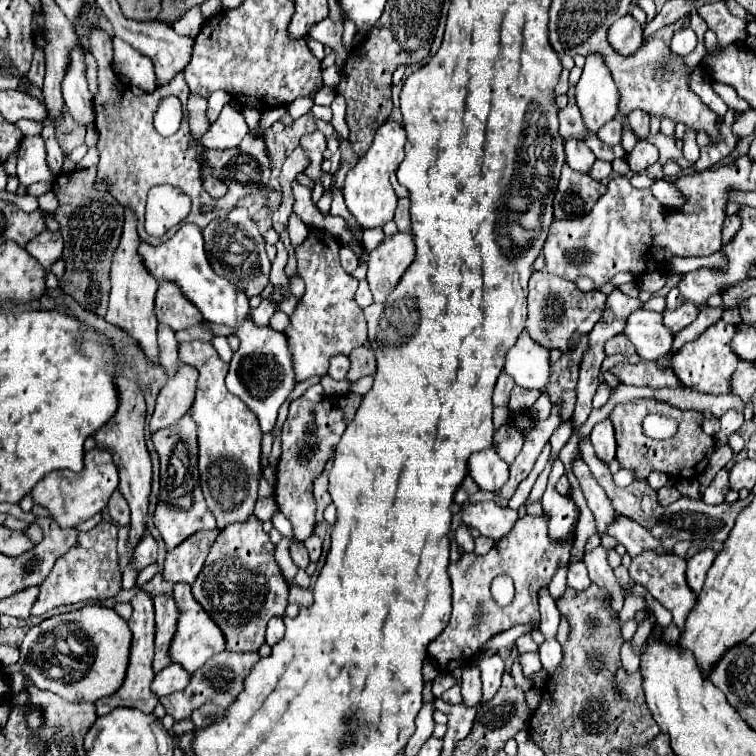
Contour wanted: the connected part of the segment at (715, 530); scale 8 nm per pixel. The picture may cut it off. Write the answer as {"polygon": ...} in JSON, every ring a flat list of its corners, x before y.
{"polygon":[[583,438,581,440,581,452,583,452,585,464,589,466,591,474,599,482,599,486,607,492,607,496,613,502,615,510,619,510,621,516,627,516,627,518,639,522,641,526,645,526,665,546,665,550,669,550,669,552,673,550,673,544,675,542,681,542,681,540,725,542,727,536,729,536,729,532,731,532,731,528,735,526,735,518,751,502,751,498,747,498,747,500,737,500,733,504,723,502,723,504,717,504,717,506,709,506,709,504,705,504,701,500,691,500,691,498,685,498,683,496,683,498,679,498,677,502,673,502,669,506,661,506,657,502,657,494,649,488,647,480,635,480,627,488,617,488,613,484,613,478,611,478,611,472,609,472,607,464,605,462,599,462,599,458,595,456,589,438]]}

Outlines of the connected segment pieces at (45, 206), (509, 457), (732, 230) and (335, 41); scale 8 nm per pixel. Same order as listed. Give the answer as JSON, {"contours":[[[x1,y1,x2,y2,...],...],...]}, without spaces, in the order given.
{"contours":[[[47,192,47,194,39,196,37,200,39,200,41,210,45,210,45,212,55,212,57,210,57,198,55,198,53,192]],[[509,424,501,426,499,432,495,432,495,444,497,444,499,456,501,456,507,464,511,464,511,462,517,458,517,454,521,452,523,440,525,440,523,434,521,434,517,428,509,426]],[[736,215,727,216,723,223,722,245,727,245,741,227,741,219]],[[325,18,321,24,315,24,311,28,309,36,319,40,323,46,331,48,331,52,335,52,335,64,341,70,349,54,349,50,343,44,343,22,333,22,331,18]]]}

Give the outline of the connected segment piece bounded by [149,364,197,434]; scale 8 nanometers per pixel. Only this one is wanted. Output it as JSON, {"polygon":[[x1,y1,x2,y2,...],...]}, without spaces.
{"polygon":[[183,364,157,396,157,406,149,424,151,434,155,434,155,430,173,426,175,422,179,422,179,418,183,418,183,414,187,414,193,402,195,384,197,384,197,370,193,366]]}

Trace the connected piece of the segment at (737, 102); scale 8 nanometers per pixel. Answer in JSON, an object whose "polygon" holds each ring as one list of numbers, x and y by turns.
{"polygon":[[714,82,712,83,712,87,713,90,723,99,729,108,733,108,740,112,748,110,749,104,745,100,739,98,735,92,735,89,731,88,731,86]]}

